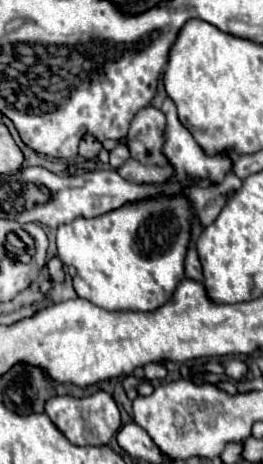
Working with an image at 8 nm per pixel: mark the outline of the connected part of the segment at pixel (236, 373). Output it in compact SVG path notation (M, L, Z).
M228 360L224 364L224 372L228 378L232 380L240 380L244 374L246 374L246 364L242 360Z

